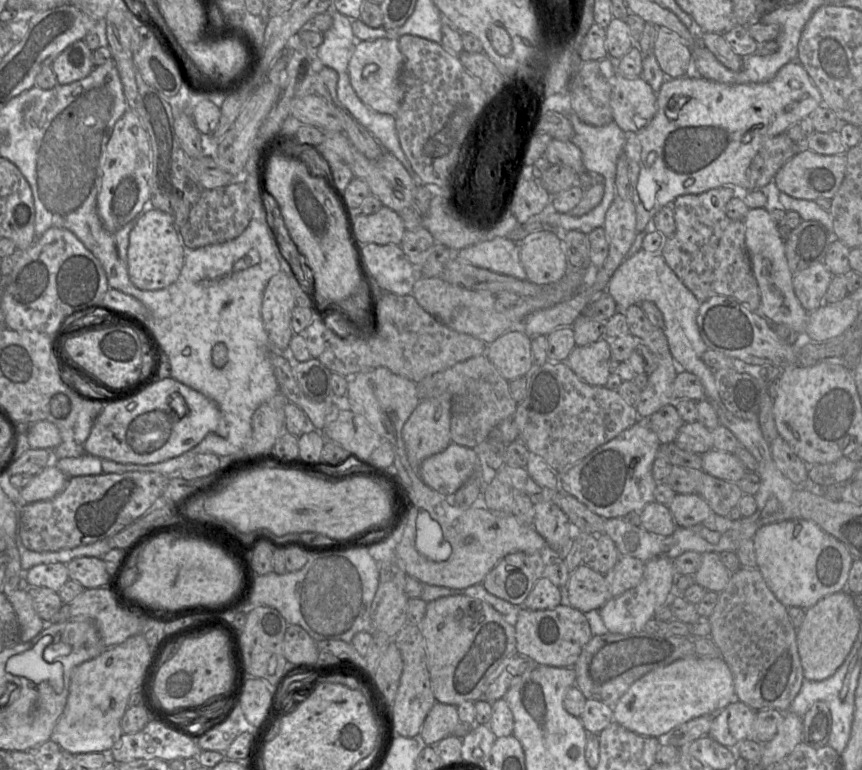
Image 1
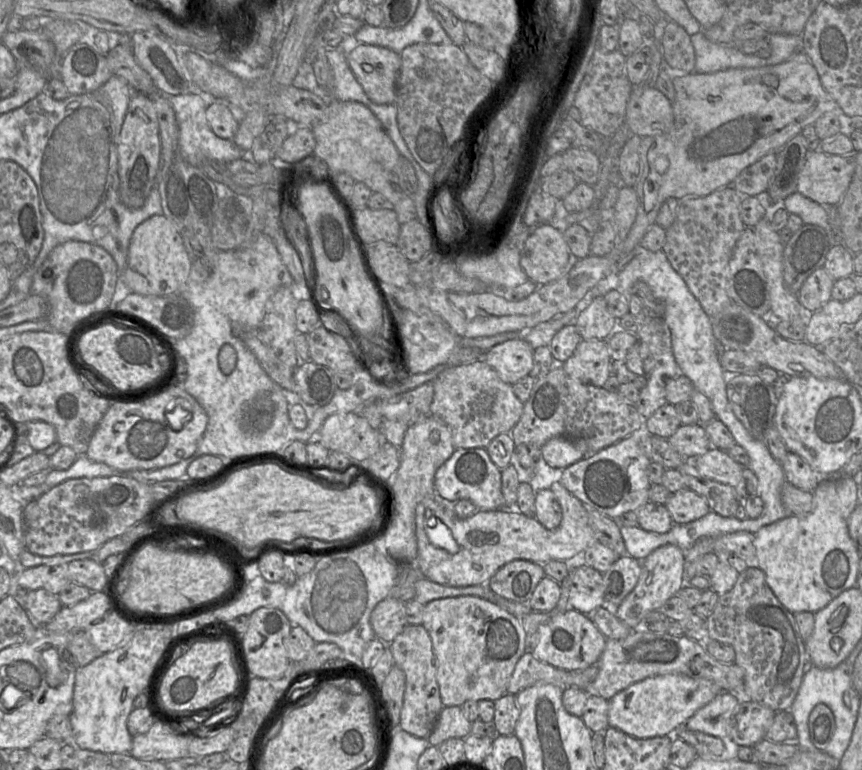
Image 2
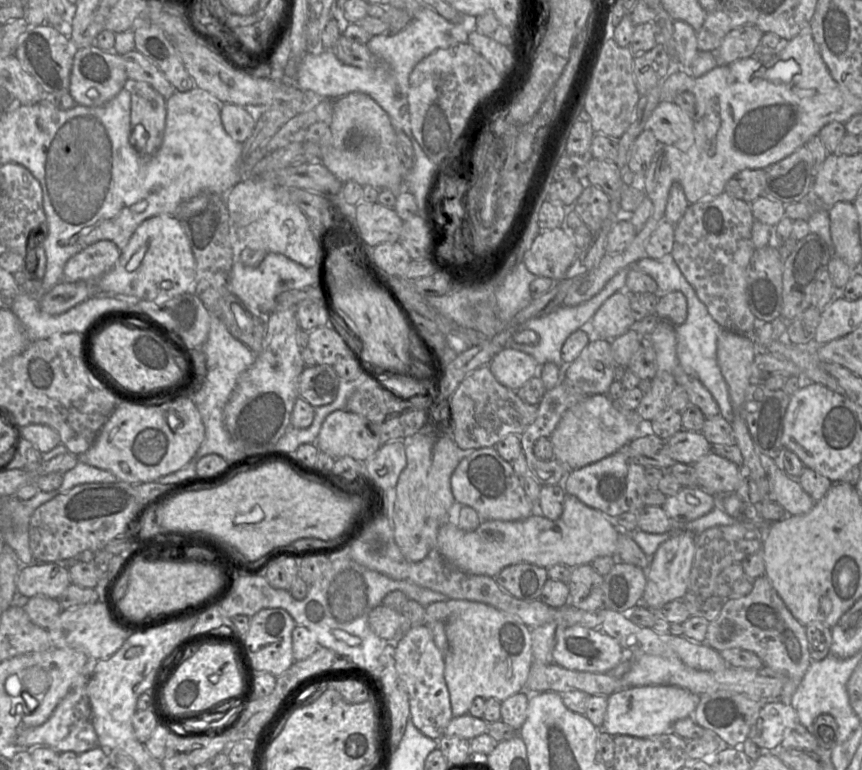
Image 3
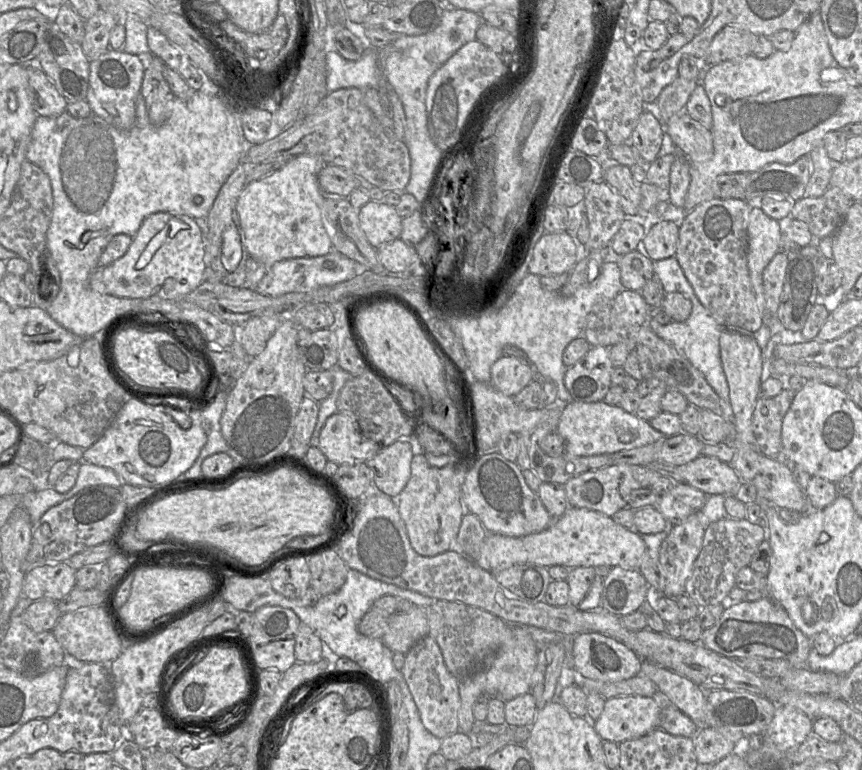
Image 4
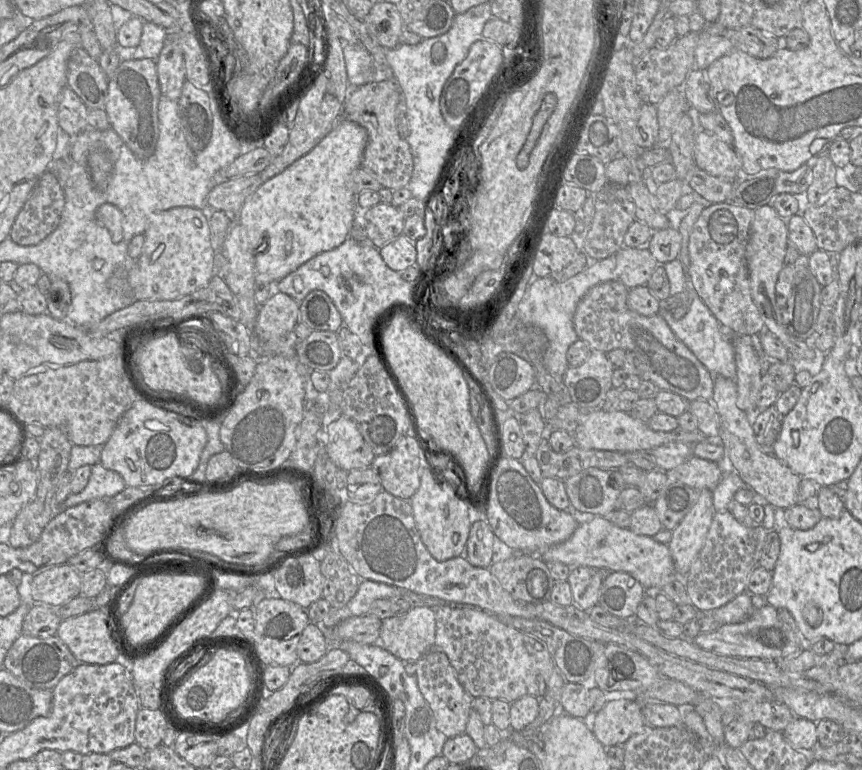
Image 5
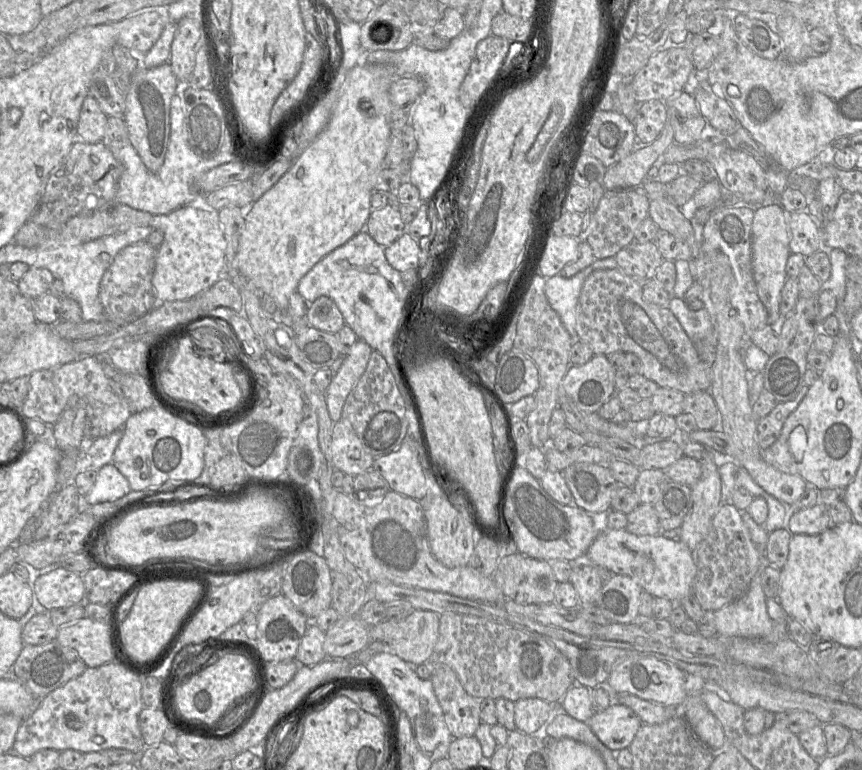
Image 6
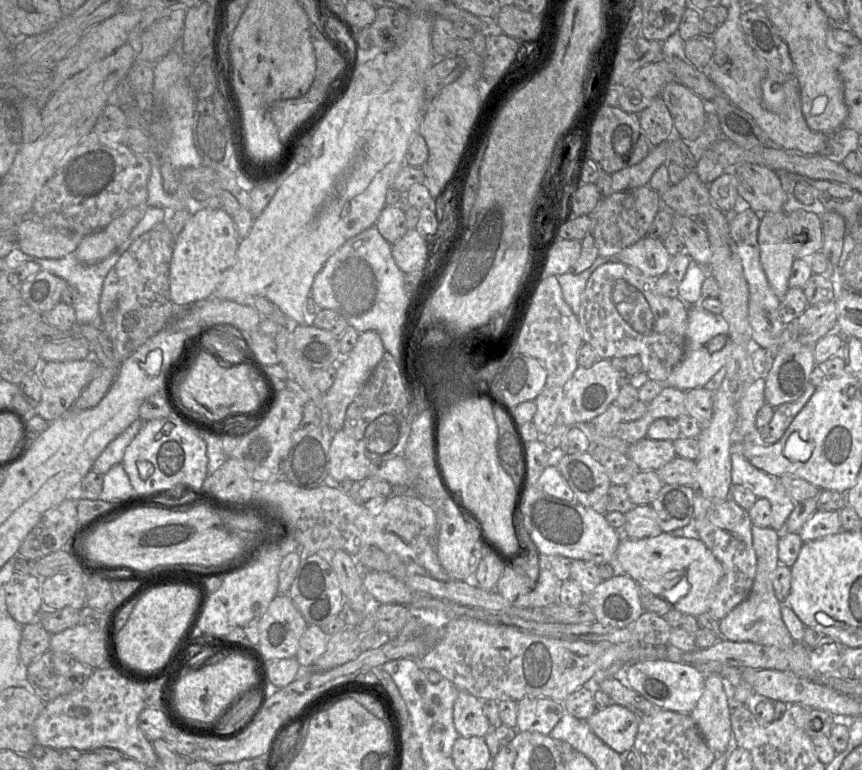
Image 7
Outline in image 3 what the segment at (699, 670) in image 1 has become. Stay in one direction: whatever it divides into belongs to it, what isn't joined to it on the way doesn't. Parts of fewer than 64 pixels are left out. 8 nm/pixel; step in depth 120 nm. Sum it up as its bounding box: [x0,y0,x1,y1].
[600,685,699,738]

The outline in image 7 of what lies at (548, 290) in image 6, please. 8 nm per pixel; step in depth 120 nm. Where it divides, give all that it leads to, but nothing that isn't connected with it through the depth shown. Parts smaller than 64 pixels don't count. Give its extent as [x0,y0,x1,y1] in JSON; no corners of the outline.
[558,255,621,315]

